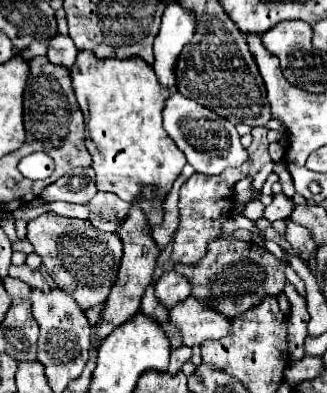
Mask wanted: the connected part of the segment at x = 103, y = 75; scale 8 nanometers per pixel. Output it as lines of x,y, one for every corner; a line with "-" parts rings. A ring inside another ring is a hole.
83,50
69,74
91,136
89,154
93,156
91,166
95,170
97,190
113,192
129,204
137,202
145,212
149,226
163,224
163,198
169,194
175,178
187,164
181,150
177,150
163,130
161,112
171,90
159,84
153,68
141,62
141,58
97,60
-
145,186
157,190
153,200
143,196

